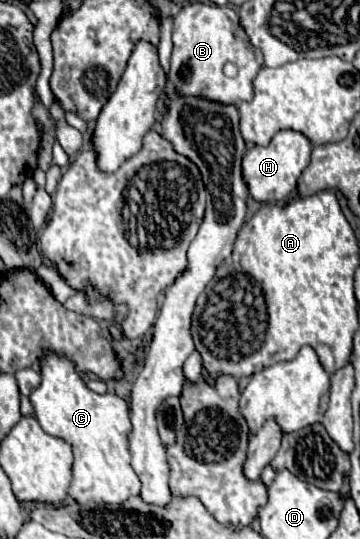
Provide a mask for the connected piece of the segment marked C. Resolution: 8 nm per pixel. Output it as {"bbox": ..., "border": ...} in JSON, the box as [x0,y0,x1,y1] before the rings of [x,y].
{"bbox":[29,353,141,503],"border":[[[49,353],[41,361],[41,377],[41,385],[29,399],[43,431],[63,439],[73,449],[75,463],[69,497],[77,503],[125,503],[129,497],[139,495],[141,483],[129,455],[129,405],[117,395],[99,395],[87,389],[75,365],[57,353]]]}

